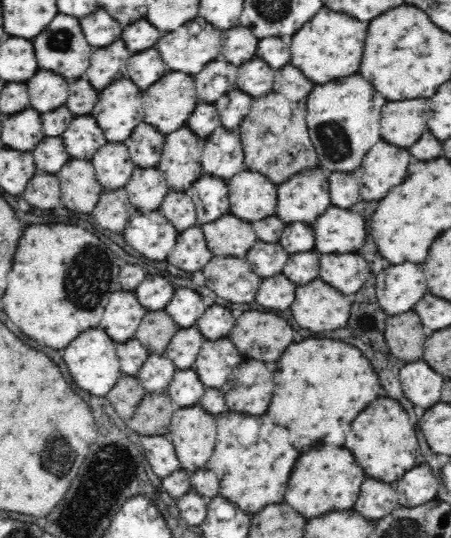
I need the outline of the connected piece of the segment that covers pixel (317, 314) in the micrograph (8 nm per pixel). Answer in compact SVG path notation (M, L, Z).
M314 279L296 289L296 301L290 305L294 321L310 331L334 331L346 325L350 301L332 285Z

